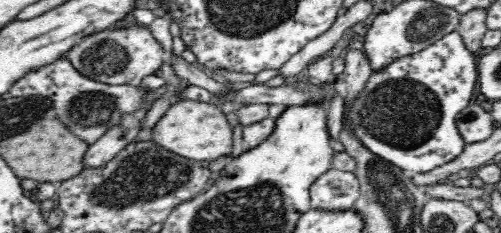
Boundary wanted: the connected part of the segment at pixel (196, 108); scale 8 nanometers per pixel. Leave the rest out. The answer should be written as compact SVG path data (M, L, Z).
M192 100L177 101L169 105L165 114L151 129L151 141L176 156L193 161L211 162L219 156L231 154L233 133L225 117L221 109L210 103Z

